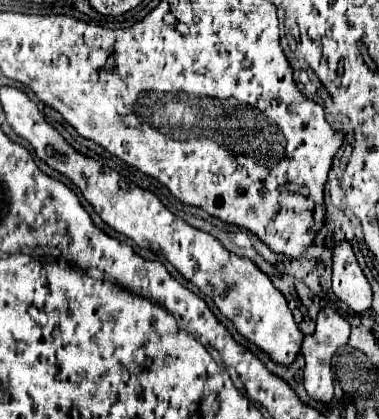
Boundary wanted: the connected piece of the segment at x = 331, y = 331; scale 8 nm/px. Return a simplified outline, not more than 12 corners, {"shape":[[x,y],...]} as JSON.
{"shape":[[332,307],[304,337],[304,385],[312,399],[334,397],[330,359],[348,343],[350,323]]}

